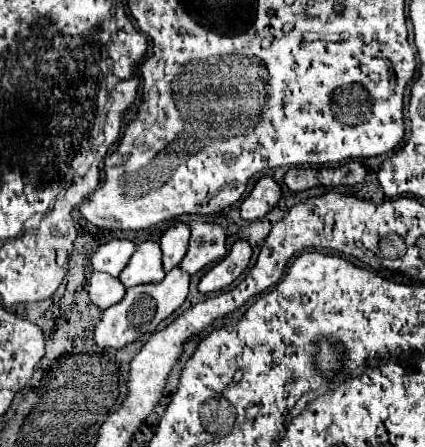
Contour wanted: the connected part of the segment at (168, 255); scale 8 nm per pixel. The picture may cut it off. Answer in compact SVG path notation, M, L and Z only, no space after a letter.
M175 223L173 227L169 227L161 239L161 251L163 251L163 267L165 271L171 271L173 267L177 267L181 263L181 259L187 253L187 245L189 245L189 235L191 229L187 223Z

